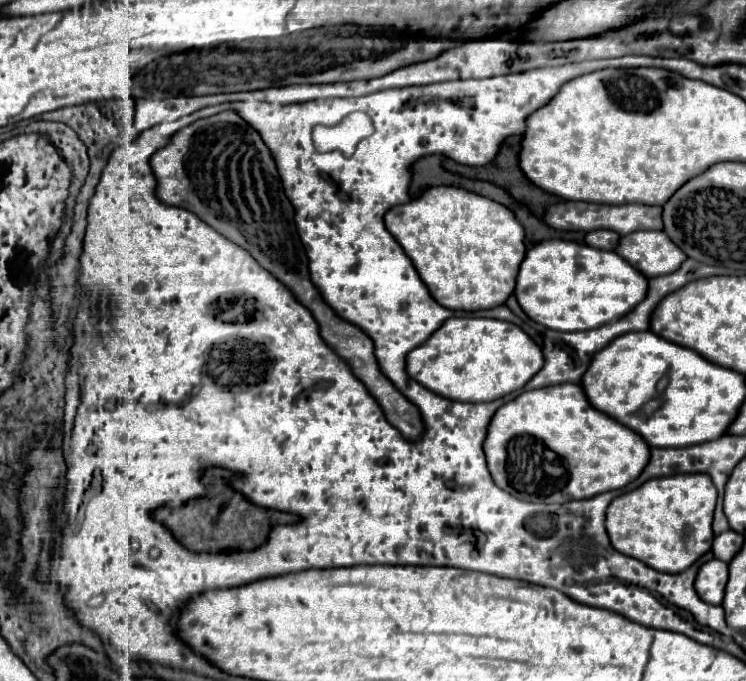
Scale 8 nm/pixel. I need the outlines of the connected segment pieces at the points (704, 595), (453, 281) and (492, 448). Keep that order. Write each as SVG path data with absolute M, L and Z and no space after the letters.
M714 558L706 564L702 564L694 586L704 602L722 604L726 582L728 582L728 564Z
M434 186L428 188L420 198L390 208L384 214L384 224L388 232L396 238L396 242L402 246L406 256L412 260L422 282L440 306L448 310L474 312L500 306L512 294L520 262L526 254L526 246L524 228L506 206L462 188Z
M556 384L522 392L514 400L500 406L488 426L484 452L496 486L526 502L544 504L564 504L624 488L640 476L650 458L650 446L644 438L632 434L626 426L620 426L620 422L612 422L612 418L600 414L600 410L584 398L580 384Z

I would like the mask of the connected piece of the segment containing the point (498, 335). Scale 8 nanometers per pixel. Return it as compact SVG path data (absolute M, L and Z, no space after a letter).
M448 318L440 330L406 356L406 372L412 380L458 402L490 402L520 390L542 364L542 350L526 332L494 318Z

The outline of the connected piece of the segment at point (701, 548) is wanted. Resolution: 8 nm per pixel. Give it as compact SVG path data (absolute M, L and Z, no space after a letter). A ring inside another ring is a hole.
M674 474L664 478L652 478L644 482L640 488L622 494L612 500L606 512L606 530L610 542L616 550L626 556L632 556L660 572L682 572L692 566L702 554L706 554L712 546L712 514L716 506L716 488L708 474ZM684 528L690 528L690 536L684 536Z

